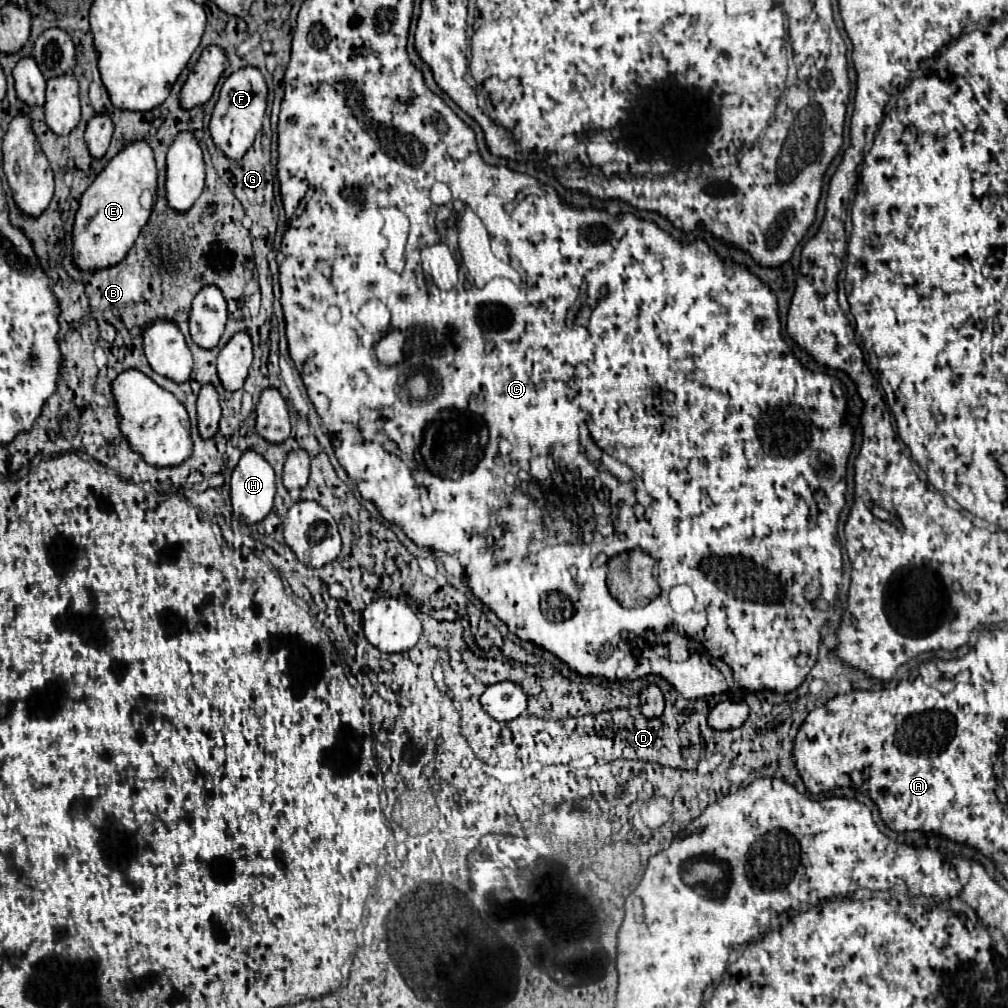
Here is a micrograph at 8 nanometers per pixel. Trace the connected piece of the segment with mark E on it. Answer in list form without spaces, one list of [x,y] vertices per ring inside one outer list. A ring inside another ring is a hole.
[[[133,142],[125,146],[81,194],[73,224],[73,264],[77,268],[85,272],[103,270],[119,264],[127,256],[151,214],[149,210],[141,208],[139,202],[145,190],[151,194],[157,190],[153,150],[147,142]]]

